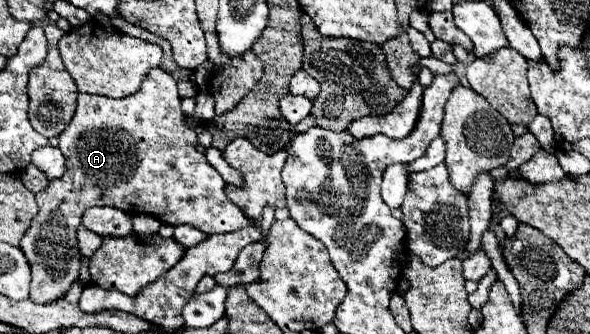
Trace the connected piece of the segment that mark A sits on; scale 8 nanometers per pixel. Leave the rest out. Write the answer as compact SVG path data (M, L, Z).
M161 68L149 70L143 86L129 98L115 100L81 92L77 96L75 116L59 136L59 150L67 160L67 172L63 174L63 178L49 182L49 186L35 196L39 212L21 238L21 250L23 254L27 254L27 262L31 266L29 298L35 304L55 302L55 298L63 298L63 294L77 280L81 268L81 252L77 248L75 232L81 224L81 214L91 206L113 206L131 216L151 214L163 224L191 224L205 234L233 232L249 226L249 218L243 214L243 210L225 196L223 178L213 170L205 154L195 150L195 146L197 134L185 124L177 84L173 76L169 76Z

